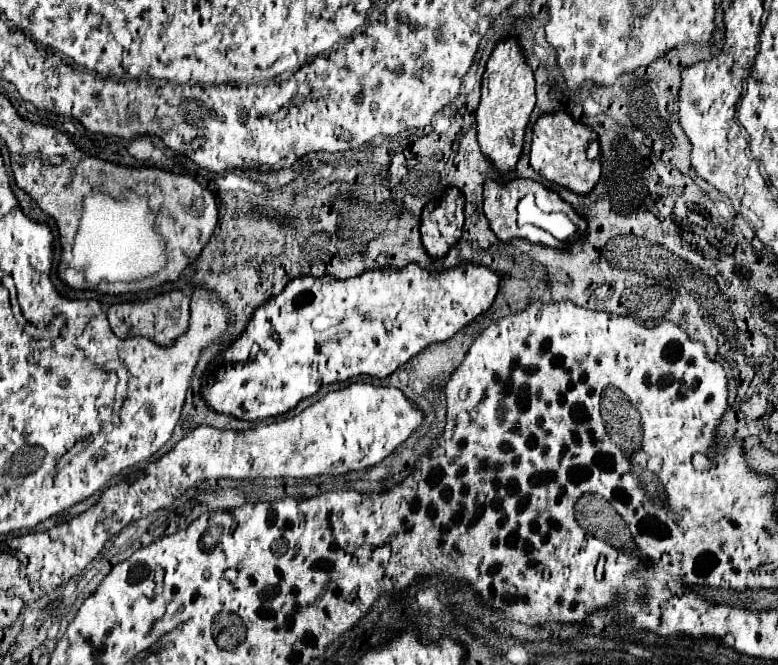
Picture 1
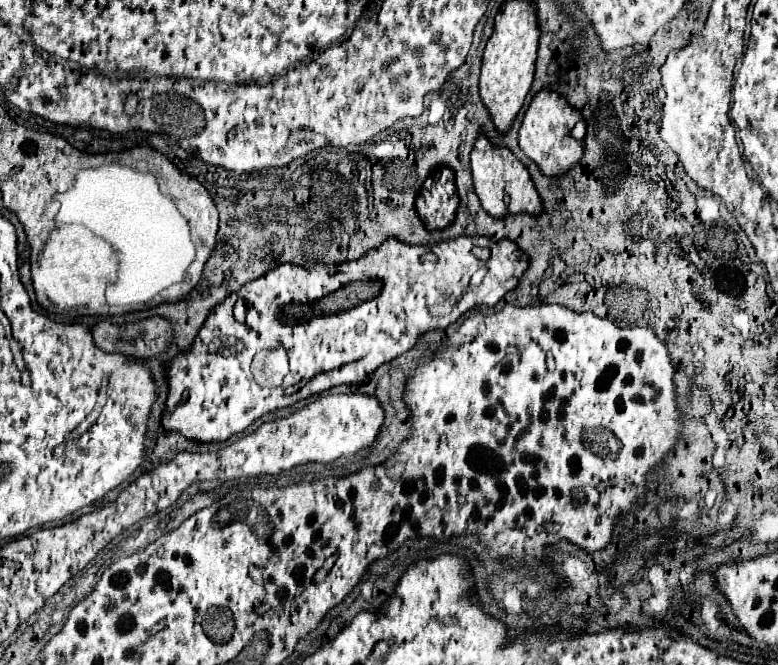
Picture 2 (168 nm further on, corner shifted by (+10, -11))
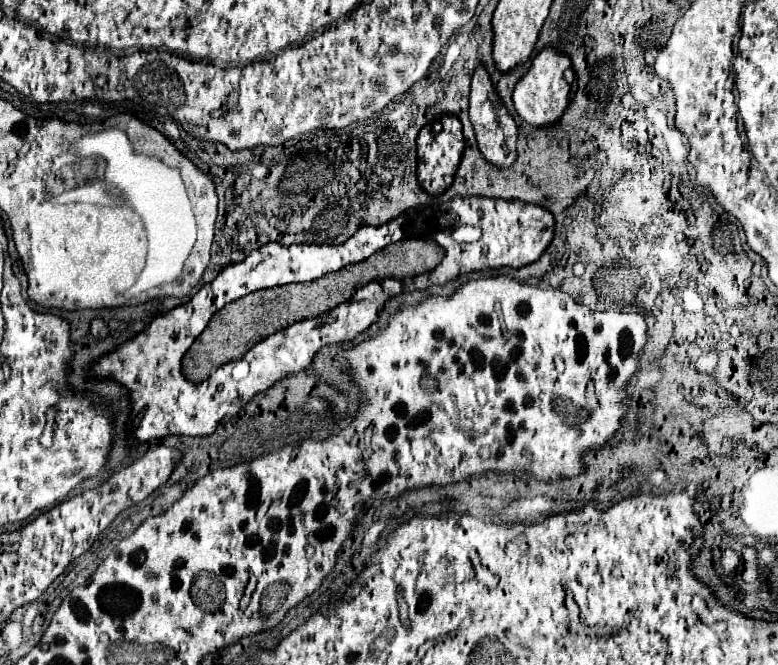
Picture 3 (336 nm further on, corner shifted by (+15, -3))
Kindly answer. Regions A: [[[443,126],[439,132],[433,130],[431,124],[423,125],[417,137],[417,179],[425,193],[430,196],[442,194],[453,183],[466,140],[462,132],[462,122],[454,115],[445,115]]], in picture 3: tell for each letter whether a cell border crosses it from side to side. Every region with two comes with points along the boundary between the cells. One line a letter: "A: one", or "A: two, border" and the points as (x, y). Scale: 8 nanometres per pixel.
A: one

